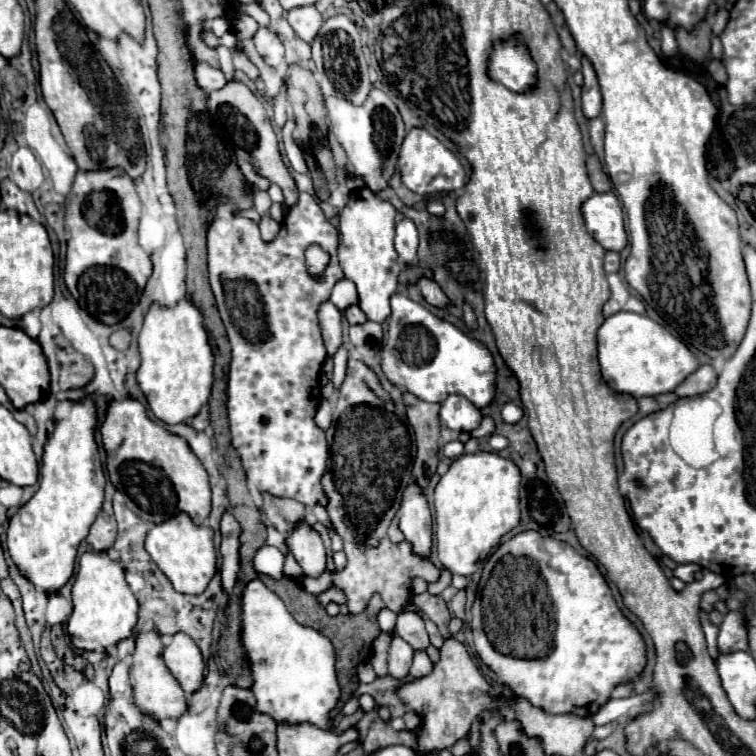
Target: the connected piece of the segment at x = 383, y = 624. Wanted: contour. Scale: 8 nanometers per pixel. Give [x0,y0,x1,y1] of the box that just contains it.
[377,609,397,633]

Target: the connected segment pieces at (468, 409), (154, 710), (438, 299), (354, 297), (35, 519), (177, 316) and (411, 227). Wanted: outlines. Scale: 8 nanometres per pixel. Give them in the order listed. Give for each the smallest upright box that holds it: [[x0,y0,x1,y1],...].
[[439,395,481,431],[129,631,187,721],[417,277,449,307],[331,279,359,311],[7,395,105,593],[137,299,215,425],[395,219,419,263]]

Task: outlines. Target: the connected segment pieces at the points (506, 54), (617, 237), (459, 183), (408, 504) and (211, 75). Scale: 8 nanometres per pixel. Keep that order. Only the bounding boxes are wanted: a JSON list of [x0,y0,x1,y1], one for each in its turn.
[[487,33,537,93],[583,193,627,251],[397,127,465,195],[399,483,431,557],[195,65,227,91]]

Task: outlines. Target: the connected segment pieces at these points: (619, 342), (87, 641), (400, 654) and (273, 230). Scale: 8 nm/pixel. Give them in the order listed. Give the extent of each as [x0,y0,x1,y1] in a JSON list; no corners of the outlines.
[[597,311,699,397],[67,551,137,651],[389,635,413,679],[259,215,279,241]]

